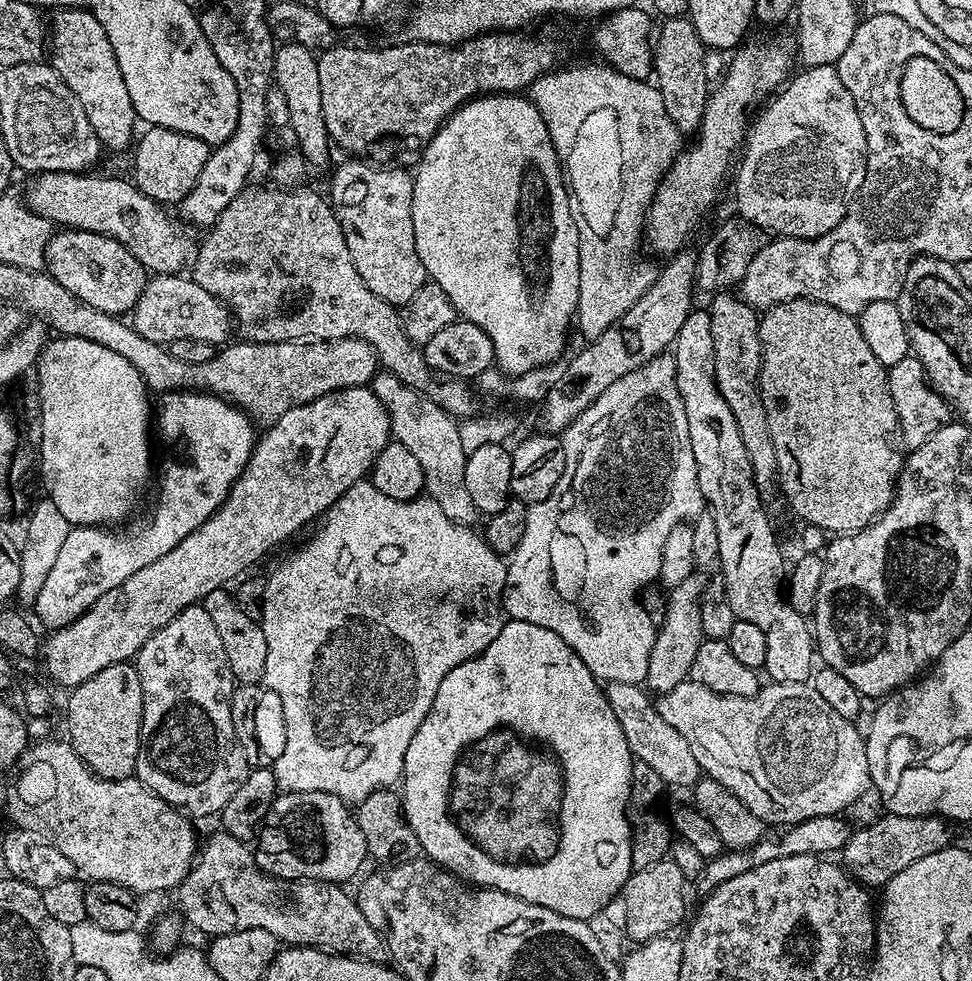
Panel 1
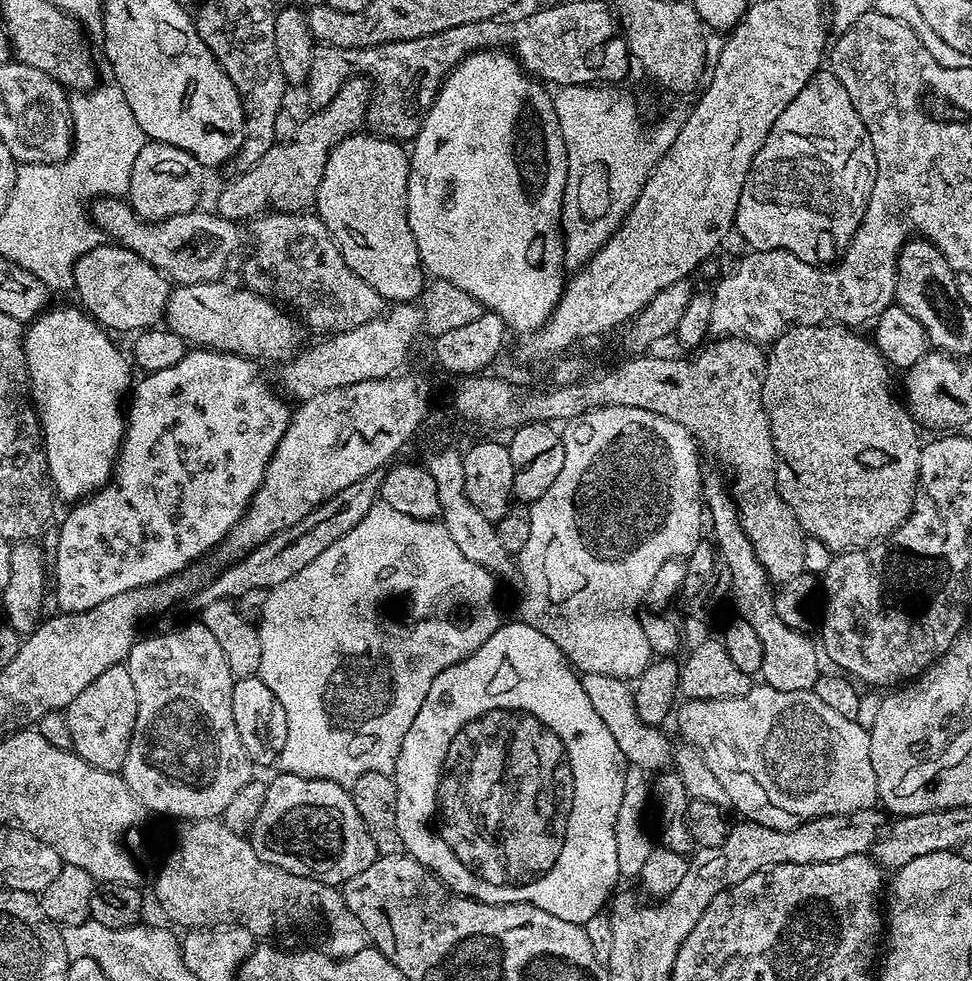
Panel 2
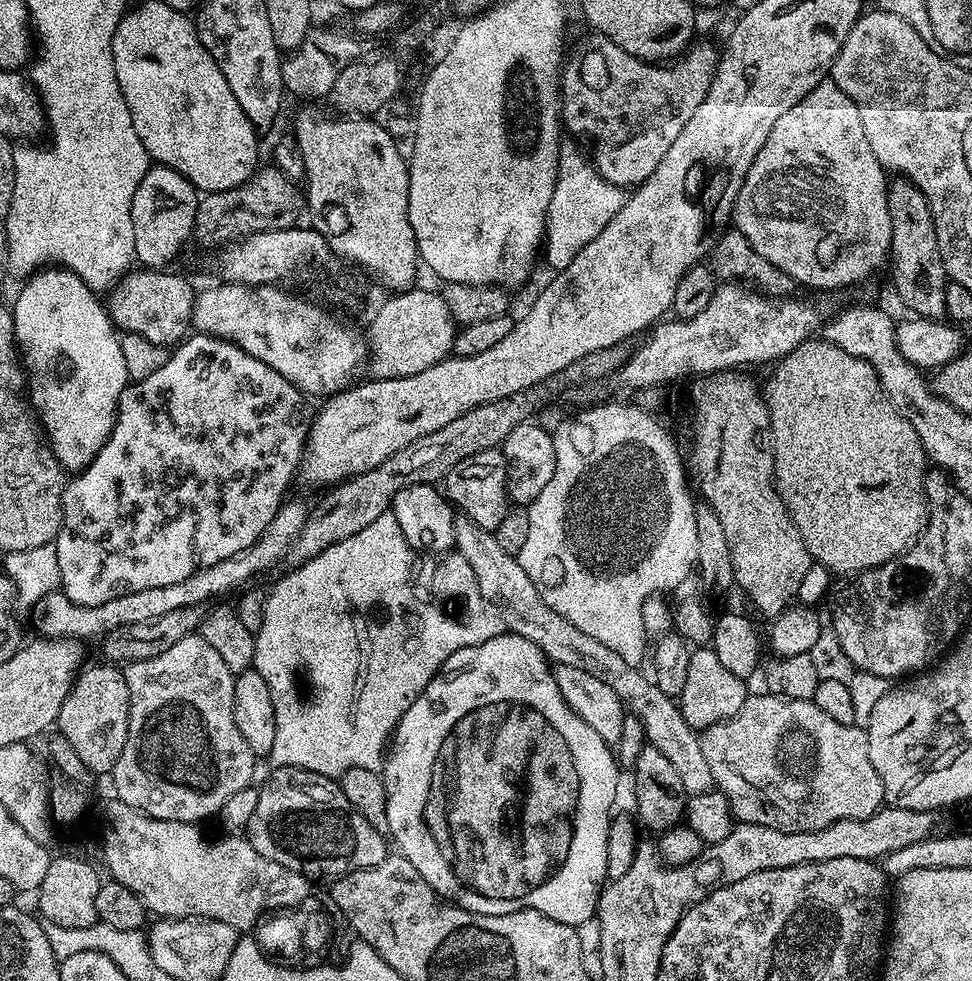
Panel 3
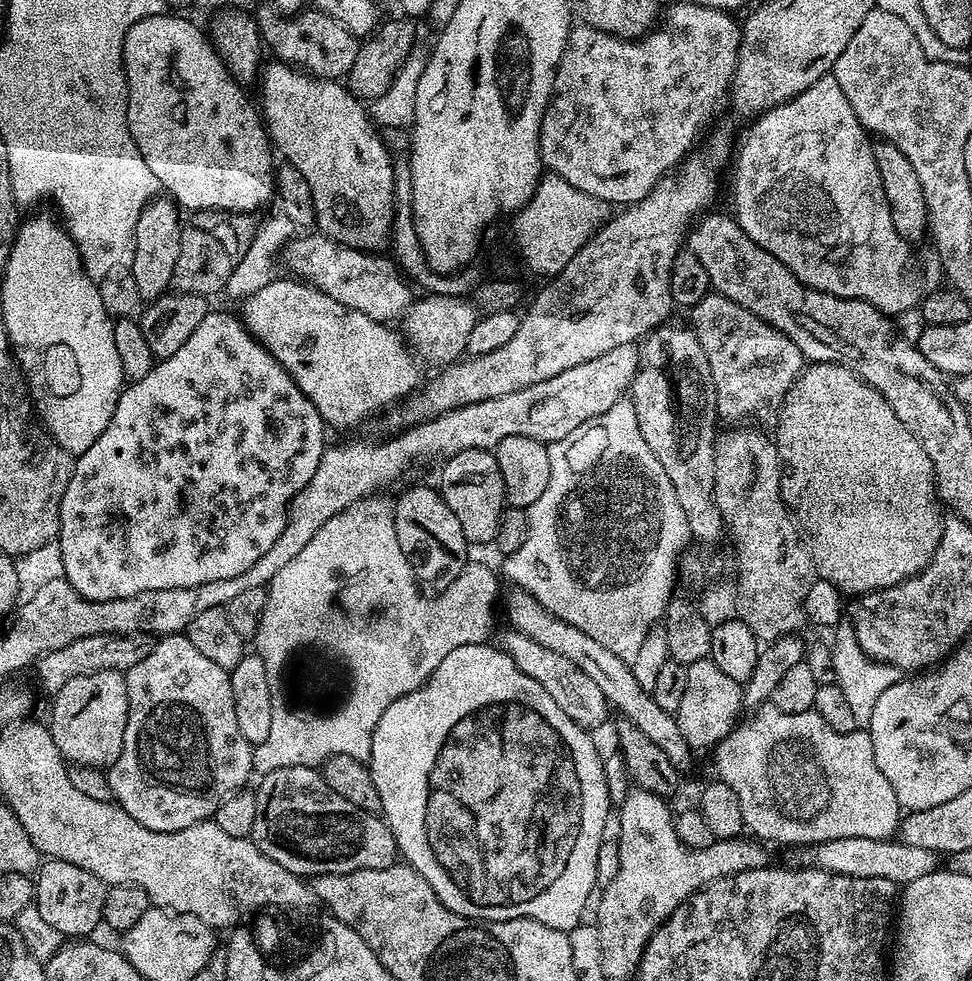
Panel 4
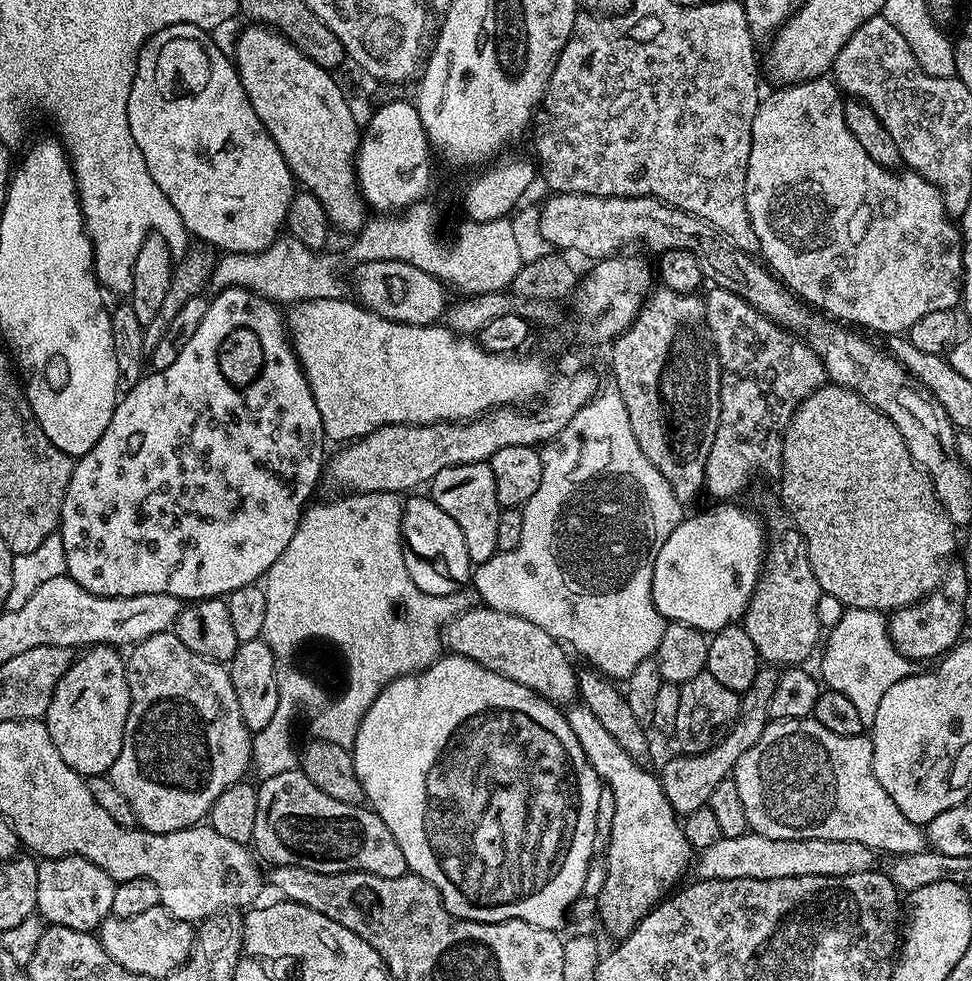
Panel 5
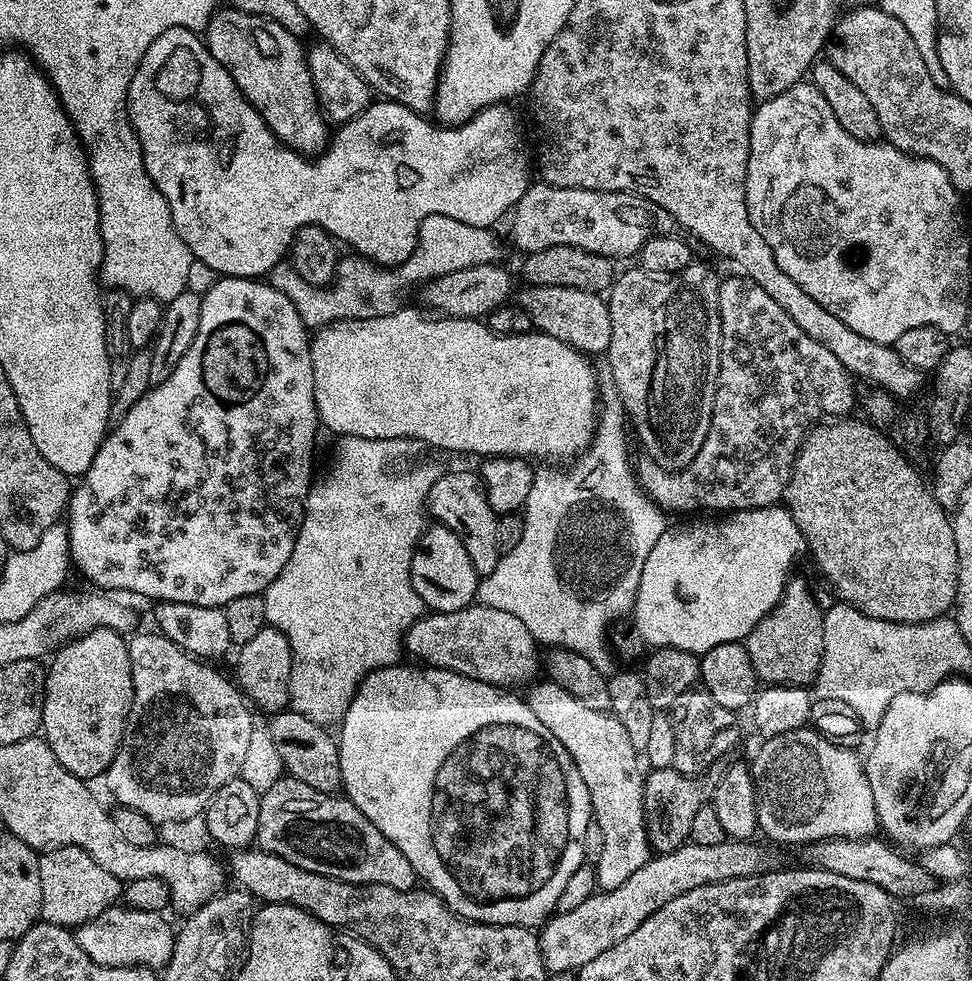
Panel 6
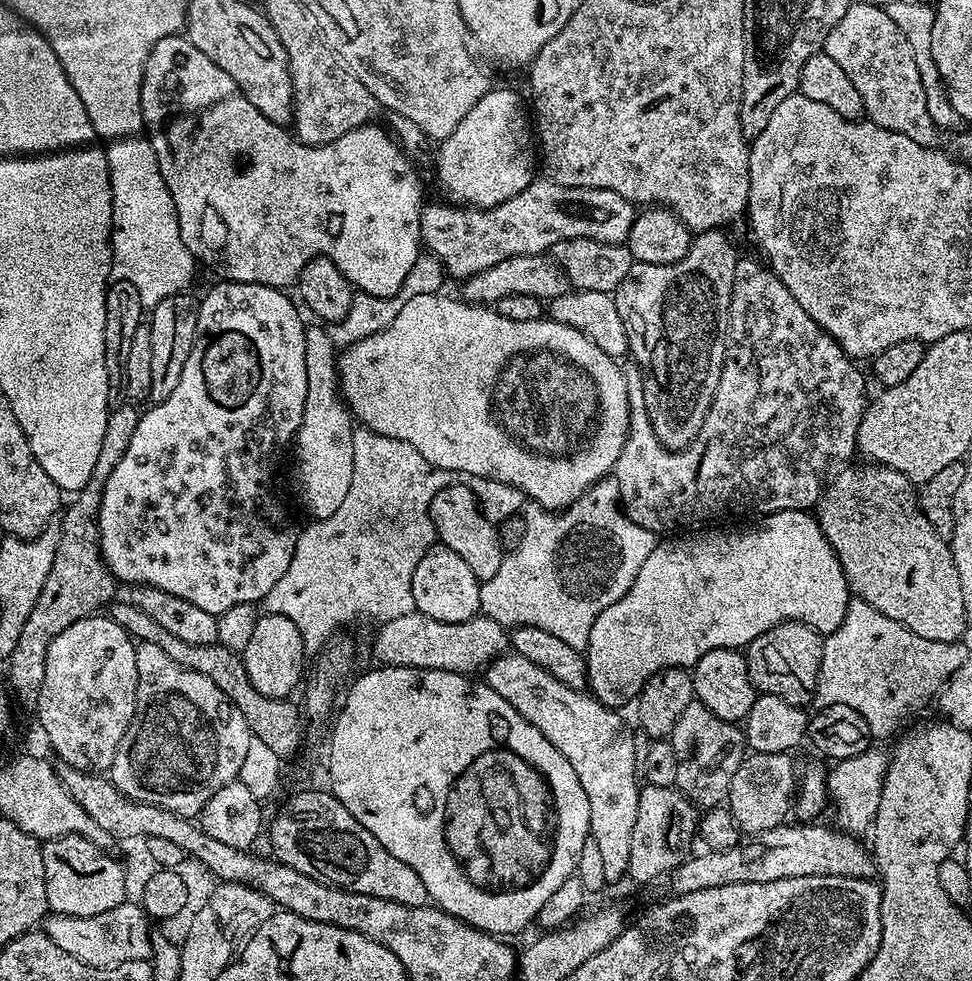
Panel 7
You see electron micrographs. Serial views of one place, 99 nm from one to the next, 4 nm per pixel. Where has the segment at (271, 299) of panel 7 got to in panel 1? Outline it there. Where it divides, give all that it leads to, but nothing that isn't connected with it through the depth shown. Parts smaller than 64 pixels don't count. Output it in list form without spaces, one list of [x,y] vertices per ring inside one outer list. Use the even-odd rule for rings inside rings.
[[[195,390],[165,392],[159,397],[159,400],[160,413],[157,416],[155,413],[155,423],[156,420],[160,423],[160,428],[166,435],[180,436],[181,442],[184,443],[184,464],[168,464],[161,470],[160,497],[157,498],[156,505],[145,516],[137,515],[135,518],[129,519],[123,526],[117,528],[112,526],[73,526],[70,534],[66,534],[66,542],[62,545],[62,550],[58,553],[58,559],[54,561],[54,566],[50,569],[50,575],[46,578],[46,583],[42,586],[42,591],[38,594],[34,605],[37,618],[48,627],[48,630],[65,628],[70,622],[77,620],[82,613],[88,612],[90,606],[94,606],[94,602],[98,602],[98,598],[102,598],[102,594],[106,594],[106,590],[114,590],[114,586],[122,586],[122,582],[126,582],[126,578],[130,578],[130,574],[138,574],[138,570],[142,570],[142,566],[150,566],[150,562],[158,562],[158,558],[162,558],[162,554],[170,554],[170,550],[174,550],[174,546],[178,546],[178,542],[182,542],[182,538],[186,538],[186,534],[194,534],[194,530],[198,530],[198,526],[202,526],[204,522],[209,520],[222,507],[234,486],[234,482],[242,474],[244,467],[250,462],[252,452],[256,448],[258,432],[255,432],[257,429],[254,427],[254,421],[241,408],[237,408],[234,404],[229,404],[221,396],[212,395],[211,392],[198,392]]]

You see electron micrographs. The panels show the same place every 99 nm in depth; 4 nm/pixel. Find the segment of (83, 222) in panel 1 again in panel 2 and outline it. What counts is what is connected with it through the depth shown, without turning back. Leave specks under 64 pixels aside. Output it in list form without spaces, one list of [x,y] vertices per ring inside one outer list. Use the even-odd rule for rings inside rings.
[[[106,196],[92,201],[90,215],[92,221],[100,227],[101,233],[120,247],[129,248],[138,254],[138,258],[150,262],[150,266],[154,266],[176,286],[219,281],[232,255],[240,248],[241,225],[212,210],[197,210],[149,222],[136,213],[127,199]]]

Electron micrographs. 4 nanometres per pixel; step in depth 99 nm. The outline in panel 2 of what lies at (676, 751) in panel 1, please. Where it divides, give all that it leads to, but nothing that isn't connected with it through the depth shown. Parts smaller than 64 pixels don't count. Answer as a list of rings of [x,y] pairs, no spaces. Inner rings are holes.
[[[589,672],[583,673],[582,681],[586,698],[590,698],[590,706],[594,706],[598,718],[606,722],[610,734],[614,734],[614,742],[618,742],[618,750],[633,769],[656,774],[673,763],[674,744],[660,733],[659,727],[642,722],[642,718],[638,718],[638,710],[634,706],[632,697],[633,689],[629,681],[610,678],[610,674],[590,674]]]

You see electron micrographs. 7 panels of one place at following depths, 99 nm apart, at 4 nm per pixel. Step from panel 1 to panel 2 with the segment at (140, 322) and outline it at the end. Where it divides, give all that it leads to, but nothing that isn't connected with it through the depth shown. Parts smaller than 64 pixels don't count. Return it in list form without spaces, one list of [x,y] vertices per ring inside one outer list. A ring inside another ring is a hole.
[[[224,283],[181,284],[173,287],[169,291],[168,305],[164,311],[166,327],[196,348],[233,352],[236,356],[259,358],[261,361],[283,362],[295,356],[301,344],[300,336],[292,325],[293,317],[279,303],[267,296],[260,296],[251,288],[231,288]]]

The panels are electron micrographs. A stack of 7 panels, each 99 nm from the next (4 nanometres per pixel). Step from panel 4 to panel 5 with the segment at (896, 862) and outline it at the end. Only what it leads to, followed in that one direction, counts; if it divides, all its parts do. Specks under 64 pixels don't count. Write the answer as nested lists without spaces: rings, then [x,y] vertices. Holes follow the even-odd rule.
[[[751,830],[738,838],[722,838],[714,846],[699,849],[694,860],[694,872],[702,880],[729,880],[730,878],[806,878],[807,876],[849,876],[859,872],[873,871],[872,864],[878,859],[873,849],[860,842],[834,842],[824,838],[766,838]]]

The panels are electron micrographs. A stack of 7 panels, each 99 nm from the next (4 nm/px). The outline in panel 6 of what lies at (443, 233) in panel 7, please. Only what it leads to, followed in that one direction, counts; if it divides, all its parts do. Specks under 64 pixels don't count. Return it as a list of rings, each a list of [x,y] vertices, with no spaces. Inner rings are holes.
[[[543,182],[533,183],[522,194],[514,211],[511,213],[512,240],[521,248],[521,253],[546,250],[550,246],[578,246],[582,250],[590,250],[594,254],[611,256],[635,257],[647,240],[652,236],[663,233],[670,217],[666,210],[662,210],[654,202],[644,196],[635,196],[632,192],[599,192],[585,188],[559,188],[553,184]]]

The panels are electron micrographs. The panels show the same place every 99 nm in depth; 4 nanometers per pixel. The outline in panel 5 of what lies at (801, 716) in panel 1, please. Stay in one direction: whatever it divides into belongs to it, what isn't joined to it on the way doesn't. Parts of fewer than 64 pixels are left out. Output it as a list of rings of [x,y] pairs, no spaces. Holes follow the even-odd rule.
[[[769,719],[762,738],[738,758],[731,780],[738,786],[738,798],[746,810],[749,829],[766,838],[824,838],[834,842],[860,842],[877,853],[892,852],[893,857],[923,852],[926,836],[921,825],[911,824],[894,806],[894,798],[882,790],[874,778],[872,741],[867,735],[839,736],[826,730],[817,720]]]

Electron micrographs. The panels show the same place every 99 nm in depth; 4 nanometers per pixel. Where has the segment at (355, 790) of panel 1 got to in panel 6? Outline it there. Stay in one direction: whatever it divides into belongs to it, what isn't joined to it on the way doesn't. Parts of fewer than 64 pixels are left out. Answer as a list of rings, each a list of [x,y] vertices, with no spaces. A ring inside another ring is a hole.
[[[342,436],[338,443],[340,449],[332,474],[321,484],[313,483],[304,500],[304,520],[290,562],[286,562],[282,574],[262,594],[267,623],[286,634],[290,642],[291,711],[306,714],[306,718],[325,726],[343,720],[357,688],[371,672],[401,663],[404,635],[418,617],[425,615],[422,598],[412,585],[412,555],[418,551],[416,520],[426,516],[430,486],[442,474],[442,468],[436,464],[416,464],[413,468],[392,465],[399,462],[400,456],[411,454],[414,448],[411,440]]]

